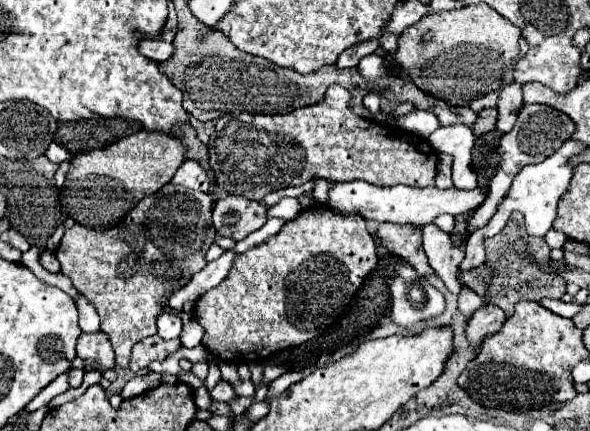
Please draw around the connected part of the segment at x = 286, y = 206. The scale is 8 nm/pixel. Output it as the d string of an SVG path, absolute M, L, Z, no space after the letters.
M283 198L279 204L267 209L267 216L269 218L277 216L277 218L283 218L283 220L291 220L291 218L297 218L299 212L301 212L301 206L295 198Z

